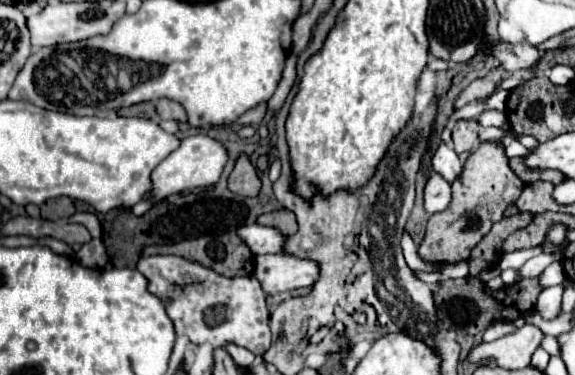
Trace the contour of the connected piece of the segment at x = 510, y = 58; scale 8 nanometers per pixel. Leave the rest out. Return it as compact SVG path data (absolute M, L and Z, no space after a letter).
M497 44L495 56L499 56L501 66L509 72L533 68L541 60L541 52L531 44Z

